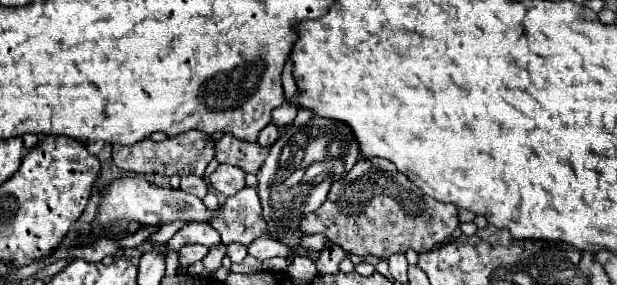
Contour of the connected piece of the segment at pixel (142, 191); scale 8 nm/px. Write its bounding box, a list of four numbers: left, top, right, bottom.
[98,177,218,225]

